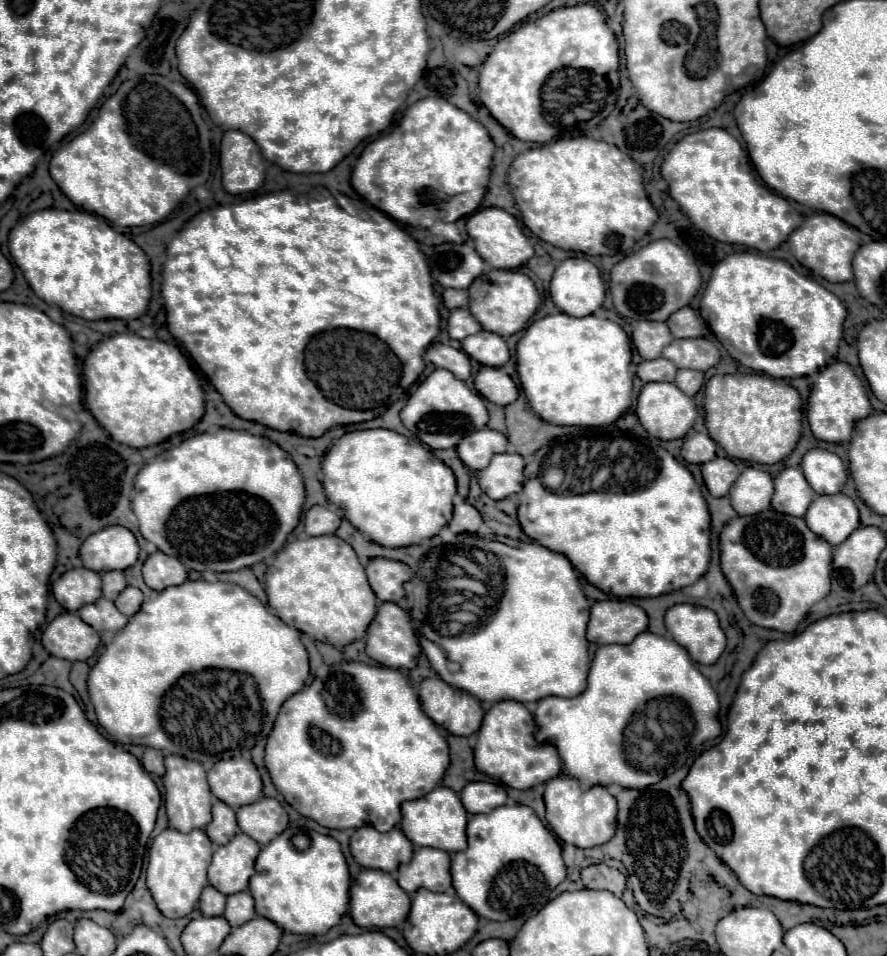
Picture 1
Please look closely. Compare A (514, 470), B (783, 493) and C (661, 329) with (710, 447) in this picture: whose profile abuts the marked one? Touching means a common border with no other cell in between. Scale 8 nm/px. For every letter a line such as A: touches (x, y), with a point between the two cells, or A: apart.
A: apart
B: apart
C: apart

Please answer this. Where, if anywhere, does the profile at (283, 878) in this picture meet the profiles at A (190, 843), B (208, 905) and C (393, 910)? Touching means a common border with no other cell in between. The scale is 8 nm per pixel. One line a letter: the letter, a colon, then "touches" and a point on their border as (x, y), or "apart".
A: apart
B: apart
C: touches (348, 894)

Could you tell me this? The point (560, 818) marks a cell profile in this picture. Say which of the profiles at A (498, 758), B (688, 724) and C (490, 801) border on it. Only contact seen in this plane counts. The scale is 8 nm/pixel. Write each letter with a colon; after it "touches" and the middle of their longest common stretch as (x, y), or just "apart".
A: touches (553, 777)
B: touches (579, 783)
C: apart

